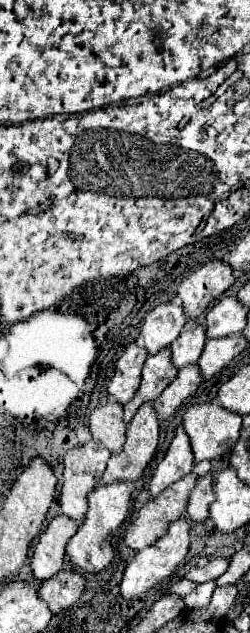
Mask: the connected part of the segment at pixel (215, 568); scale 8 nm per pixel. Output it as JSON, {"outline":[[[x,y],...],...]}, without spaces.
{"outline":[[[216,557],[216,559],[212,559],[206,567],[202,567],[202,569],[190,569],[190,571],[186,573],[186,579],[198,581],[198,583],[212,581],[212,579],[218,579],[222,573],[226,573],[228,567],[230,567],[230,559],[226,559],[226,557]]]}

